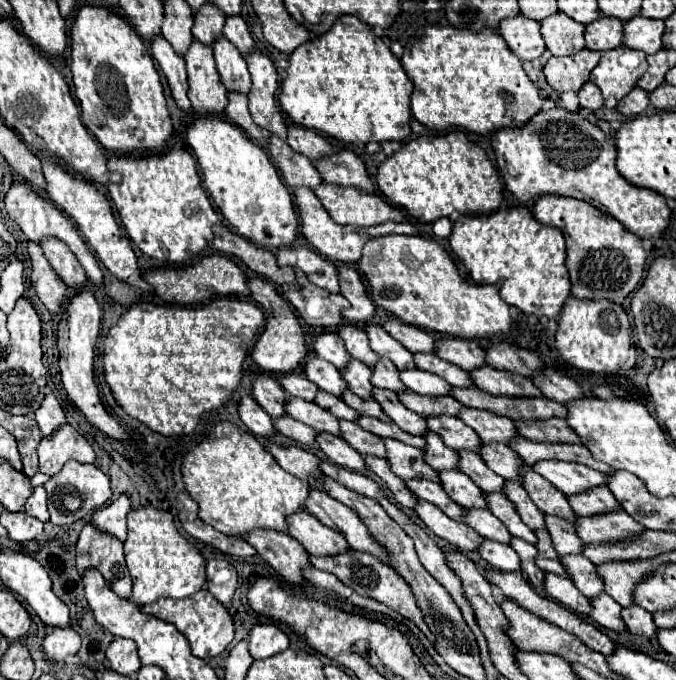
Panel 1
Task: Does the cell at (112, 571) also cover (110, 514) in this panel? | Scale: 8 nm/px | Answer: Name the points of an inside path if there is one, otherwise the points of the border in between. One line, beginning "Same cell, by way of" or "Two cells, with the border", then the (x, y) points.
Two cells, with the border (90, 522), (97, 529), (102, 529), (104, 532), (110, 533), (113, 537), (117, 537), (117, 539), (124, 542)

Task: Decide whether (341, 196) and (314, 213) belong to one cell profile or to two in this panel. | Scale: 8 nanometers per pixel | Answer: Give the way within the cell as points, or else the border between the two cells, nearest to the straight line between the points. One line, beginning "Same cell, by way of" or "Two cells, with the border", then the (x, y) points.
Two cells, with the border (314, 190), (315, 195), (323, 202), (324, 208), (335, 223), (351, 225), (355, 229), (364, 229)

